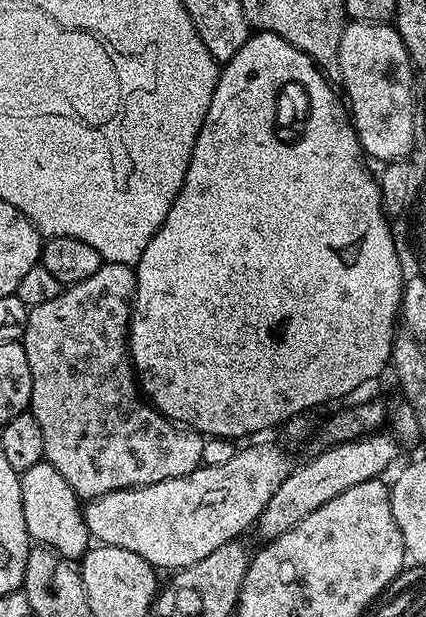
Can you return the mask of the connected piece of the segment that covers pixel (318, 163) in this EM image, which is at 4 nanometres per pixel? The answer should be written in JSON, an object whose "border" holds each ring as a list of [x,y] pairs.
{"border":[[[256,31],[249,34],[248,40],[230,57],[230,61],[220,67],[220,76],[216,82],[214,93],[210,97],[210,109],[206,109],[206,121],[202,121],[202,129],[198,133],[198,141],[194,145],[194,153],[188,162],[186,177],[182,181],[182,189],[170,205],[170,213],[166,213],[166,221],[154,233],[150,245],[142,253],[142,257],[134,265],[136,273],[136,294],[130,300],[130,322],[128,325],[128,354],[132,357],[132,370],[136,373],[136,382],[142,392],[143,398],[147,400],[156,410],[161,411],[167,419],[172,420],[177,425],[183,425],[191,430],[199,431],[205,437],[215,437],[218,439],[230,439],[240,441],[243,435],[256,435],[259,431],[264,431],[267,427],[276,427],[287,424],[289,421],[303,416],[304,411],[311,407],[320,407],[323,403],[328,403],[331,399],[340,399],[343,395],[348,395],[351,391],[359,389],[363,383],[368,383],[380,370],[389,366],[392,357],[392,341],[398,334],[398,316],[400,314],[400,298],[404,288],[406,271],[400,268],[400,255],[396,252],[396,239],[392,236],[392,227],[389,216],[384,210],[384,199],[380,194],[380,184],[377,176],[372,175],[369,160],[364,154],[364,149],[360,145],[360,139],[356,136],[356,128],[352,126],[352,117],[345,100],[332,87],[327,75],[316,66],[306,53],[302,53],[290,41],[278,37],[269,31]]]}

